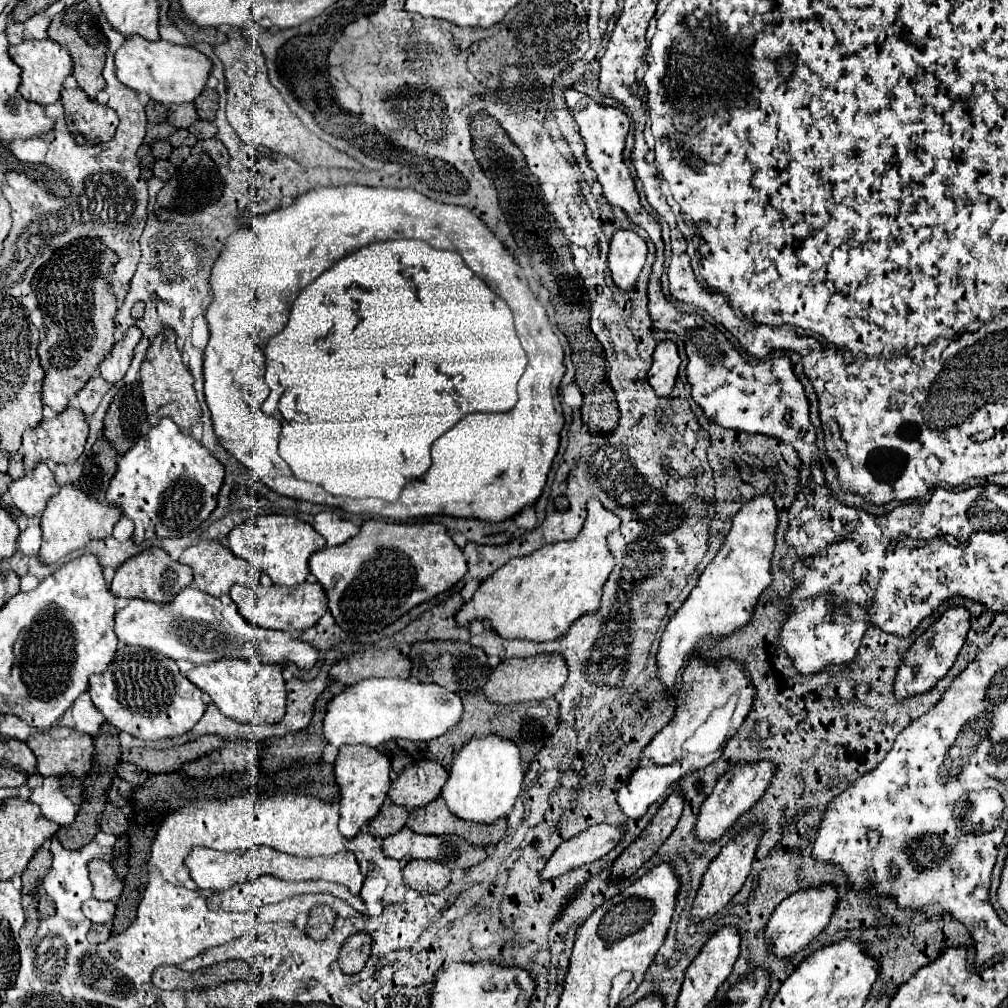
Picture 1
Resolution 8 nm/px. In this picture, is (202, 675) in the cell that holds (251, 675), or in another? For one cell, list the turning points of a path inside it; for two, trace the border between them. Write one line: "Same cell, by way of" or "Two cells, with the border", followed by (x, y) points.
Same cell, by way of (217, 686)

